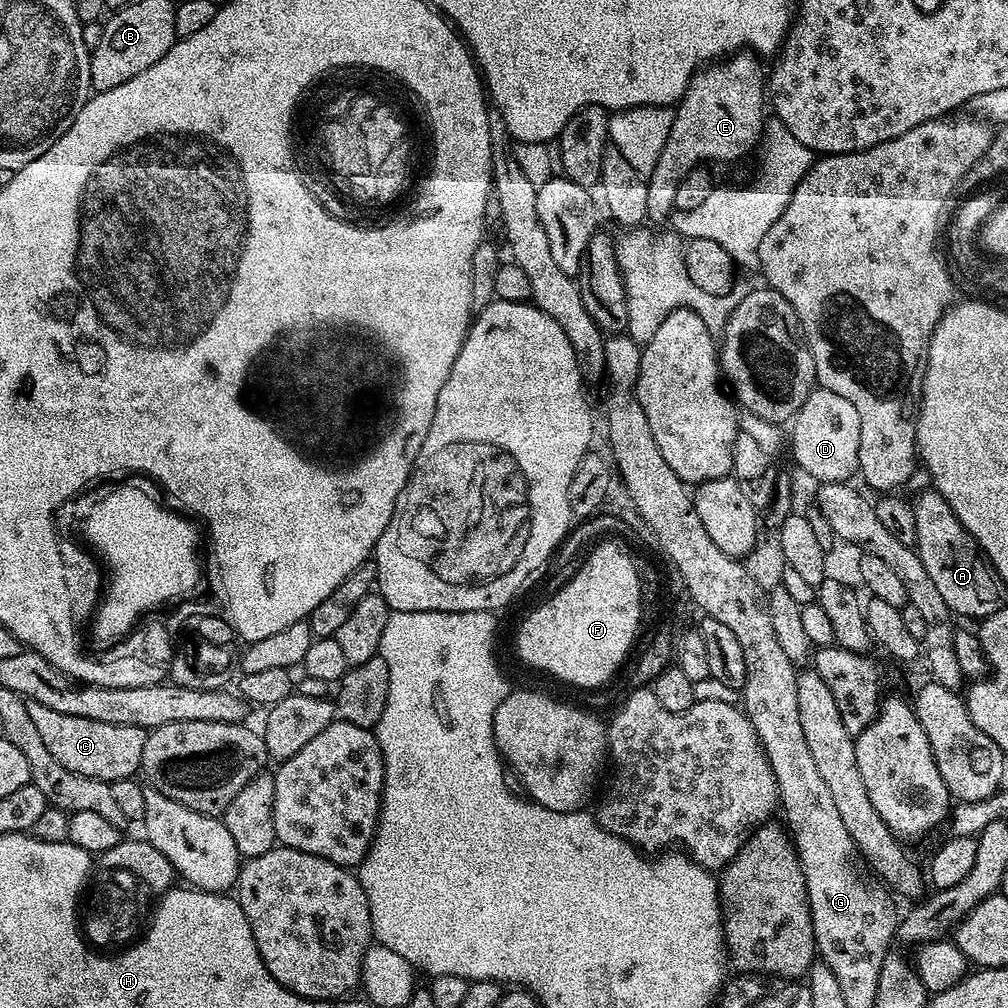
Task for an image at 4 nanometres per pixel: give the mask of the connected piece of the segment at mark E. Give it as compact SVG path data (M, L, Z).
M733 53L724 61L705 65L692 76L683 98L675 107L670 136L666 138L666 145L662 148L662 154L658 156L658 163L647 177L647 221L651 225L667 223L674 210L676 190L691 170L707 163L706 160L722 162L738 160L757 147L766 118L764 113L764 108L766 112L766 78L758 63L760 63L759 59L753 53Z

